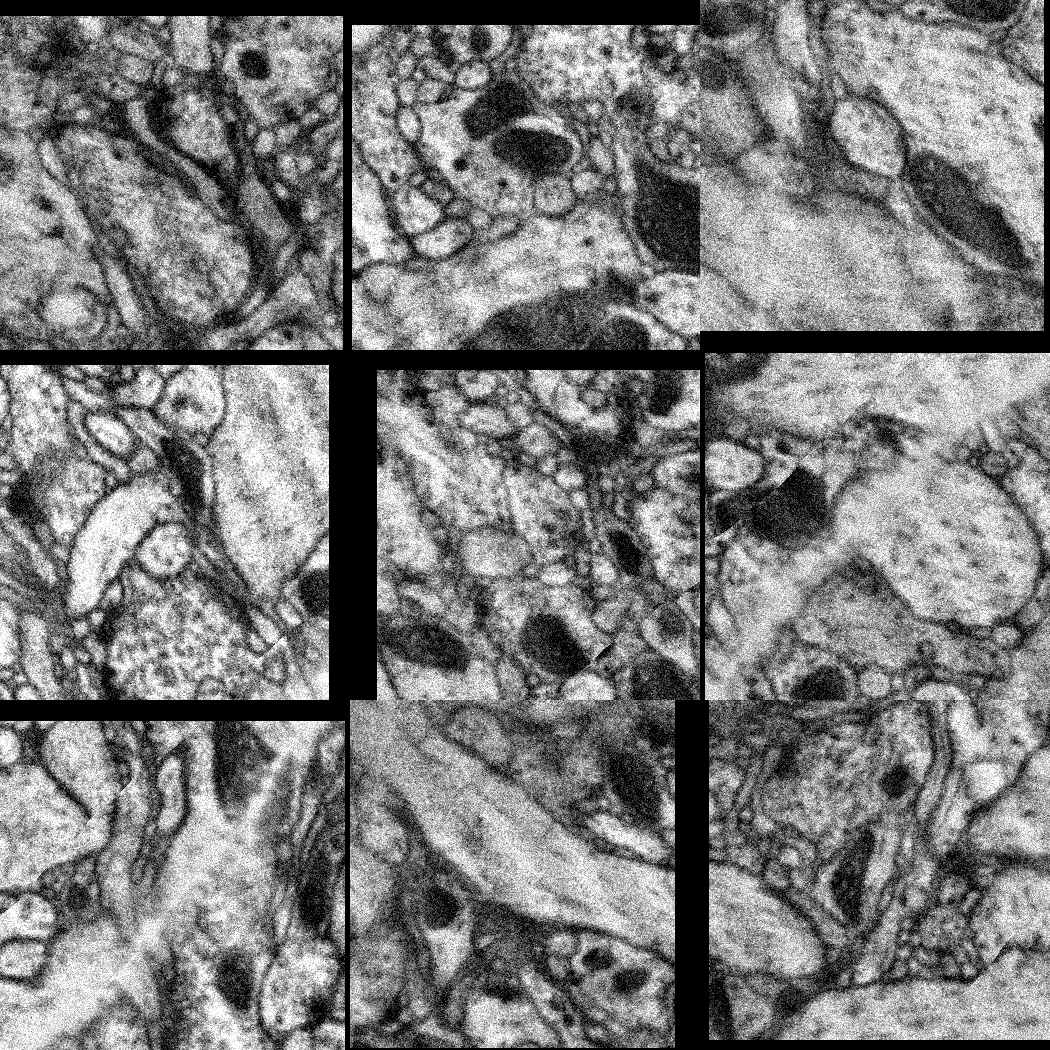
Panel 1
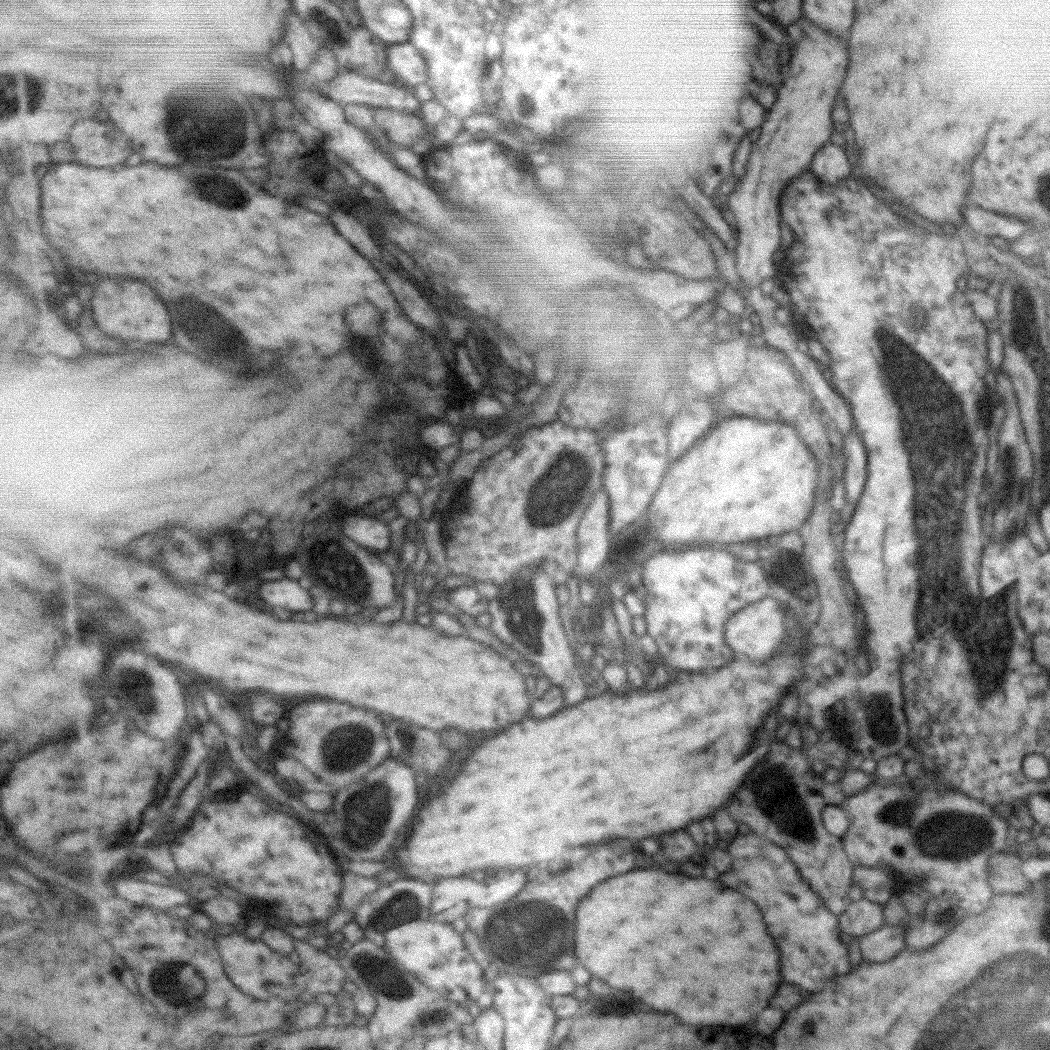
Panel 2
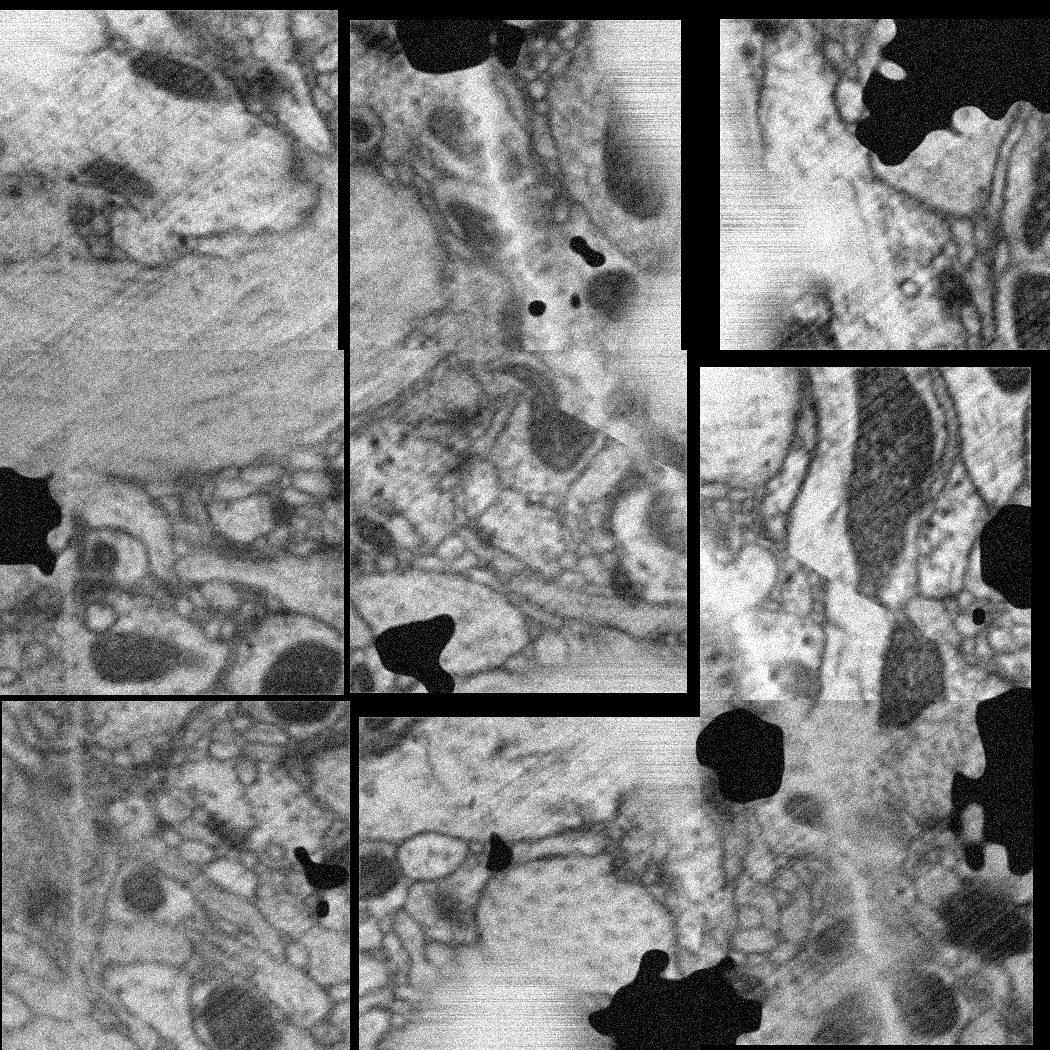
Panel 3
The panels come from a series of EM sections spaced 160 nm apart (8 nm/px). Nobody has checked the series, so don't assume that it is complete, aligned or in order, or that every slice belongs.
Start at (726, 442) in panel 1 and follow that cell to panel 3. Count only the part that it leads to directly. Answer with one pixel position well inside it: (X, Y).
(431, 857)

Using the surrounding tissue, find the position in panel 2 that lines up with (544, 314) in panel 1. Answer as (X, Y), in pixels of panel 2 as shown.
(1013, 985)

